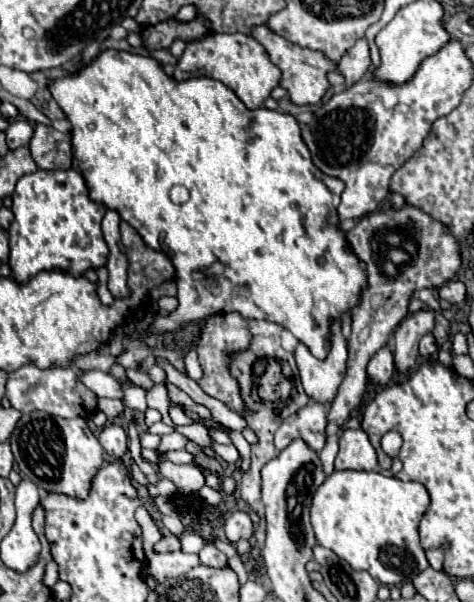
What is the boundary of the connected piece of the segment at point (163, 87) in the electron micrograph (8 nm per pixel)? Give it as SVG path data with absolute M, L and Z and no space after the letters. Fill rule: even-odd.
M102 50L102 52L100 52L100 54L98 54L98 56L96 56L96 58L92 58L92 60L90 60L90 62L86 62L86 64L82 64L82 68L80 68L80 70L78 70L78 72L76 72L76 74L68 74L68 76L62 76L62 78L54 78L54 80L52 80L52 82L50 82L50 86L48 86L48 88L50 88L50 92L52 92L52 96L54 96L54 100L56 100L56 102L58 102L58 106L60 106L60 108L62 108L62 110L64 110L64 114L66 114L66 118L68 118L68 120L70 120L70 124L72 124L72 152L74 152L74 156L72 156L72 168L76 168L76 172L80 172L80 174L82 174L82 176L84 176L84 180L86 180L86 184L88 184L88 196L90 196L90 200L96 200L96 202L98 202L98 204L104 204L104 206L106 206L106 208L112 208L112 210L116 210L116 212L118 212L118 214L120 214L120 218L122 218L122 220L126 220L126 222L128 222L128 224L132 224L132 228L136 228L136 230L138 230L138 232L140 232L140 236L142 236L142 238L144 238L144 242L146 242L146 244L148 244L148 246L150 246L150 248L154 248L154 250L158 250L158 252L164 252L164 254L166 254L166 256L168 256L168 258L170 258L170 260L172 260L172 264L174 264L174 268L176 268L176 278L178 278L178 280L176 280L176 284L178 284L178 308L176 308L176 310L174 310L174 312L172 312L172 314L168 314L168 316L160 316L160 314L154 314L154 322L152 322L152 324L150 324L150 326L148 326L148 328L146 328L146 330L144 330L144 328L134 328L134 330L132 330L132 332L130 332L130 338L138 338L138 340L144 340L144 338L146 338L146 332L148 332L148 334L168 334L168 332L176 332L176 330L182 330L182 328L184 328L184 326L188 326L188 324L194 324L194 322L198 322L198 320L202 320L202 318L206 318L206 316L212 316L212 314L222 314L222 312L240 312L240 314L242 314L242 316L246 316L246 318L248 318L248 320L270 320L270 322L276 322L276 324L282 324L282 326L284 326L284 328L286 328L286 330L290 330L290 332L292 332L292 334L294 334L294 336L296 336L296 338L298 338L298 340L300 340L300 342L304 342L304 344L306 344L306 346L308 346L308 348L310 348L310 352L312 352L312 354L314 354L314 356L316 356L316 358L326 358L326 354L328 354L328 348L330 348L330 344L328 344L328 328L330 328L330 322L332 322L332 320L334 320L334 318L342 318L342 314L344 314L344 312L346 312L346 310L352 310L352 308L354 308L354 306L356 306L356 304L358 304L358 300L360 300L360 292L362 292L362 288L366 288L366 270L364 270L364 264L362 264L362 262L360 262L360 260L358 260L358 258L356 258L356 256L354 256L354 252L352 252L352 250L350 250L350 244L348 244L348 242L346 242L346 236L344 236L344 232L342 232L342 230L340 230L340 226L338 226L338 214L336 214L336 206L334 206L334 194L332 194L332 192L330 192L330 188L328 188L328 186L326 186L326 184L324 184L324 176L322 176L322 172L320 172L320 170L318 170L318 168L316 168L316 166L314 166L314 164L312 164L312 160L310 160L310 152L308 152L308 148L306 148L306 144L304 144L304 140L302 140L302 136L300 136L300 124L298 124L298 122L296 122L296 118L294 118L294 116L292 116L292 114L286 114L286 112L278 112L278 110L268 110L268 108L264 108L264 106L262 106L262 108L256 108L256 110L250 110L250 108L246 108L246 106L244 106L244 102L242 102L242 100L240 100L240 98L238 98L238 96L236 96L236 94L234 94L234 92L232 92L232 90L230 90L230 88L228 88L228 86L224 86L224 84L222 84L222 82L218 82L218 80L212 80L212 78L206 78L206 76L200 76L200 78L190 78L190 80L184 80L184 82L176 82L176 80L174 80L174 78L172 78L172 76L168 76L168 74L166 74L166 72L164 72L164 68L162 68L162 64L160 64L160 62L158 62L158 60L154 60L154 58L150 58L150 56L140 56L140 54L132 54L132 52L122 52L122 50ZM174 184L182 184L182 186L186 186L186 188L188 188L188 192L190 192L190 200L188 200L188 202L186 202L186 204L172 204L172 202L170 202L170 198L168 198L168 192L170 192L170 188L172 188L172 186L174 186ZM310 212L312 212L312 214L314 214L314 218L318 218L318 226L316 226L316 230L310 230L310 226L308 226L308 224L306 224L306 218L312 218L312 214L310 214ZM214 260L220 260L220 262L222 262L222 264L224 264L224 274L222 274L222 276L218 276L218 278L216 278L216 286L218 286L218 290L216 290L216 294L214 294L214 290L212 290L212 286L208 286L208 284L196 284L196 276L198 276L198 272L204 272L204 270L206 270L206 268L210 268L210 266L212 266L212 262L214 262Z

